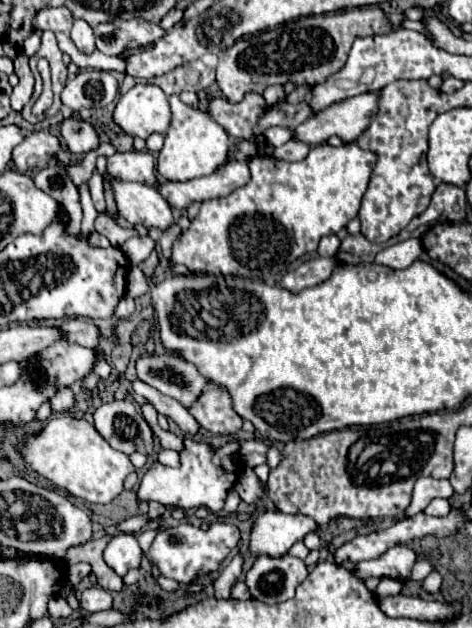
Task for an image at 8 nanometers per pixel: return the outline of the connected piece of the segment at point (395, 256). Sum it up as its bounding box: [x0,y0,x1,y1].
[375,239,423,269]

